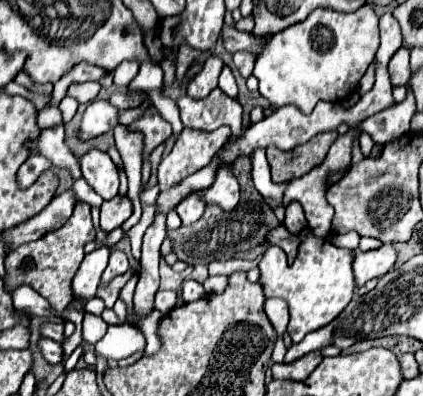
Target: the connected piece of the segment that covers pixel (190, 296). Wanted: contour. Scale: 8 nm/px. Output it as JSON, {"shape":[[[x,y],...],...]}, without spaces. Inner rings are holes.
{"shape":[[[186,280],[186,282],[182,284],[182,300],[184,300],[184,302],[196,302],[196,300],[200,300],[202,296],[206,296],[202,284],[198,284],[198,282],[194,282],[194,280]]]}

